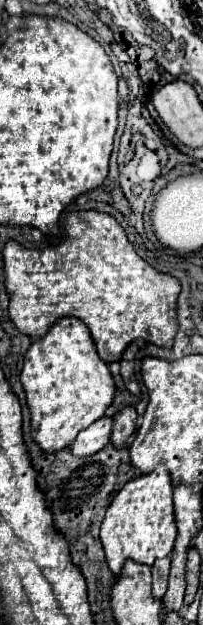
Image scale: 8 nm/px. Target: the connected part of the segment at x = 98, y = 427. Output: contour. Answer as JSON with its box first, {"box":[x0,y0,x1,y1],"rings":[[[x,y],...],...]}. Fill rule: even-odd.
{"box":[70,415,112,457],"rings":[[[104,415],[76,435],[76,439],[70,445],[70,451],[78,457],[96,453],[110,441],[110,433],[112,433],[112,421],[110,421],[110,417]]]}

